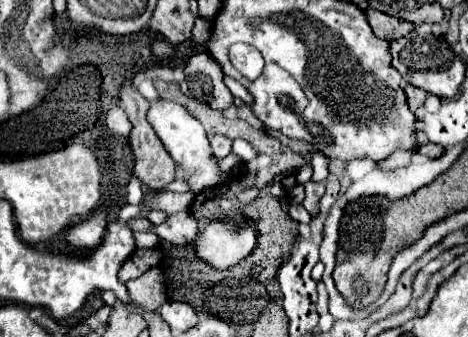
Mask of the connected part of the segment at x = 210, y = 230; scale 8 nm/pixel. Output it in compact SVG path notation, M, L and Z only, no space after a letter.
M212 221L206 225L204 233L194 239L194 245L200 259L218 271L224 271L250 255L256 245L256 231L248 223L232 225Z

